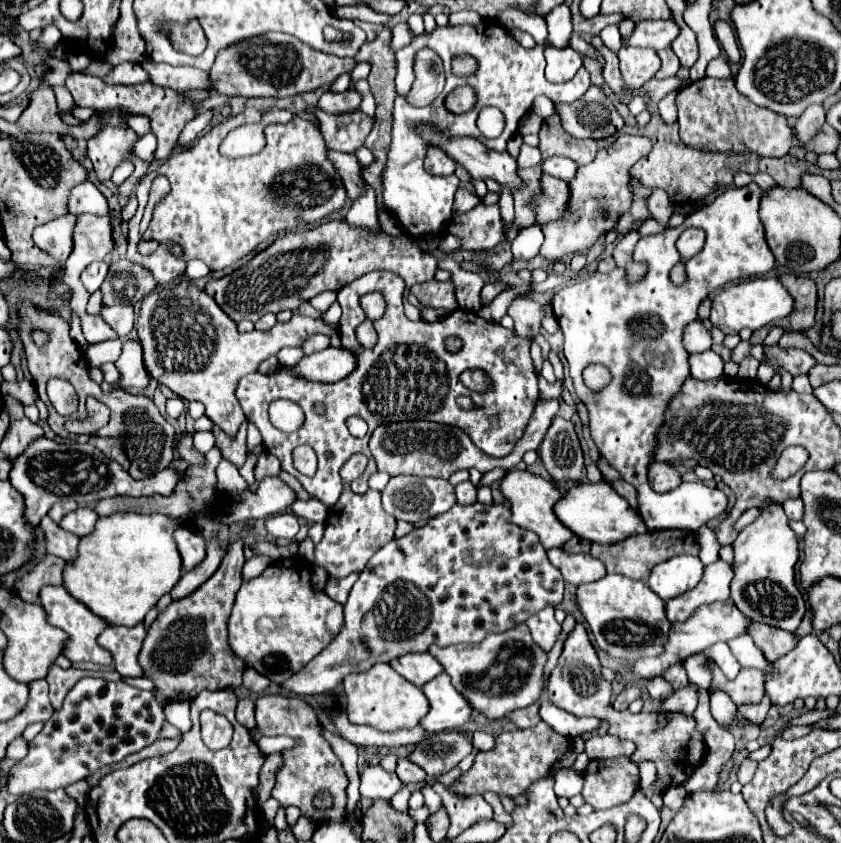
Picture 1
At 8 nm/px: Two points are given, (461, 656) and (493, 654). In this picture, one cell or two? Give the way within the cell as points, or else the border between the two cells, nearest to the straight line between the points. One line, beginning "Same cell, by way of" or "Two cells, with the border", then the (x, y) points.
Same cell, by way of (477, 656)

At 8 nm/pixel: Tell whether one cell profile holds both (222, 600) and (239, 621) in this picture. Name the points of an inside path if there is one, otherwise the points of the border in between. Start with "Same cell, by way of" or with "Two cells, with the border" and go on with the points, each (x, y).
Two cells, with the border (244, 579), (241, 588), (237, 591), (232, 613), (228, 620), (228, 644), (235, 652), (235, 655), (238, 655), (245, 661), (247, 668)

